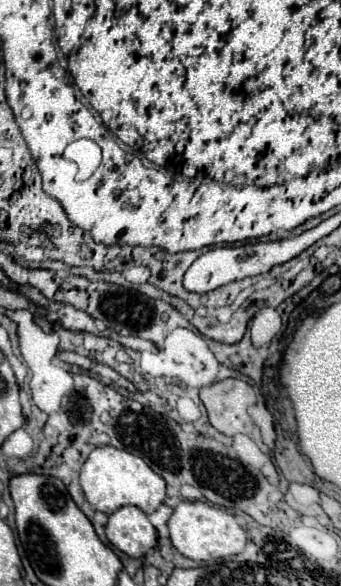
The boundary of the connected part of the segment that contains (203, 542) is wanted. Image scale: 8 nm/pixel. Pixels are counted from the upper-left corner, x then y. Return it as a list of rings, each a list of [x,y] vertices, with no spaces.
[[[182,501],[172,513],[168,521],[168,529],[170,529],[172,545],[184,557],[194,561],[212,561],[212,559],[238,555],[244,551],[246,545],[246,531],[236,523],[234,515],[202,501]]]

